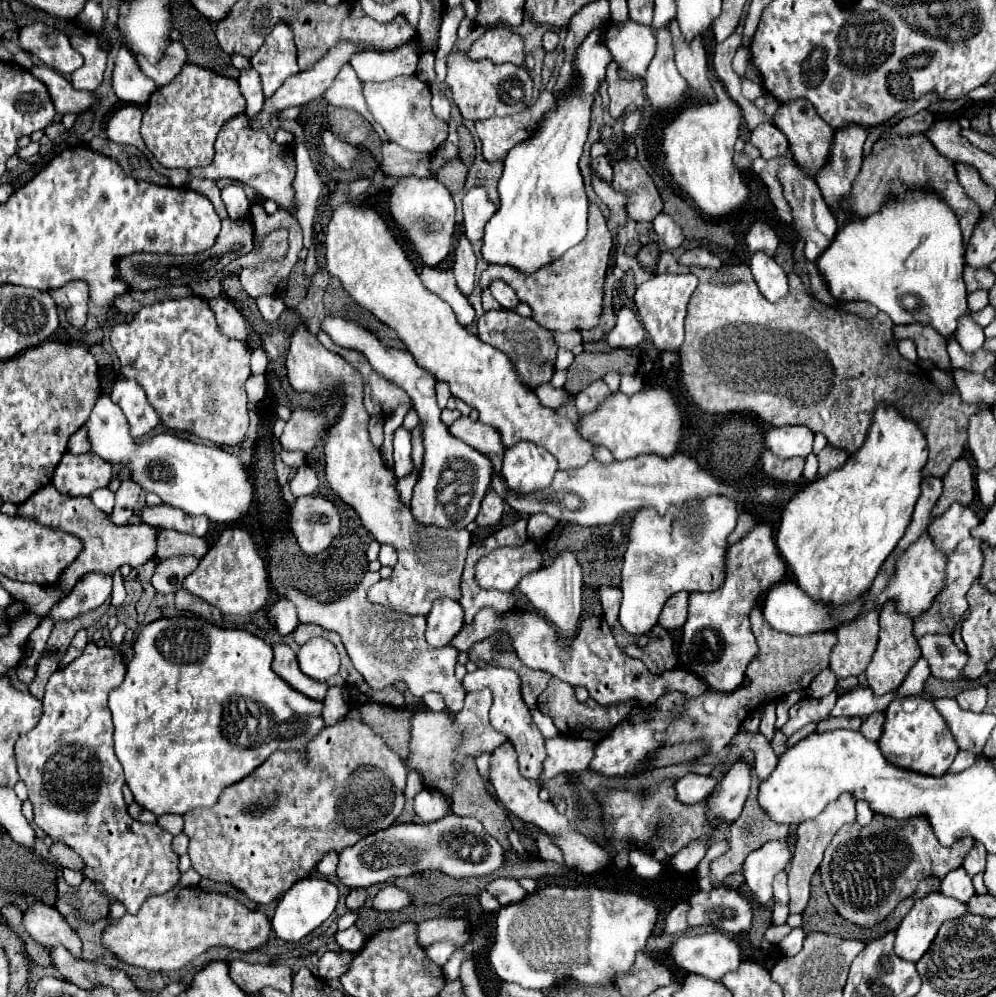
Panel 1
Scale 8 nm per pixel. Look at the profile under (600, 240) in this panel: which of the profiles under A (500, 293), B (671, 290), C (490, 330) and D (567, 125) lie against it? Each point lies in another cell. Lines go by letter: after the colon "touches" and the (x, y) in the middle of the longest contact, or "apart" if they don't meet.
A: touches (508, 284)
B: apart
C: touches (551, 330)
D: touches (556, 259)

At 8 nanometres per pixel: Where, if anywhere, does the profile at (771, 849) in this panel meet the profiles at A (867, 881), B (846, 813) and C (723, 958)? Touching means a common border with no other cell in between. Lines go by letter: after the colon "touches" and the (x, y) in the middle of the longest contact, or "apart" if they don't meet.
A: apart
B: touches (790, 859)
C: apart

